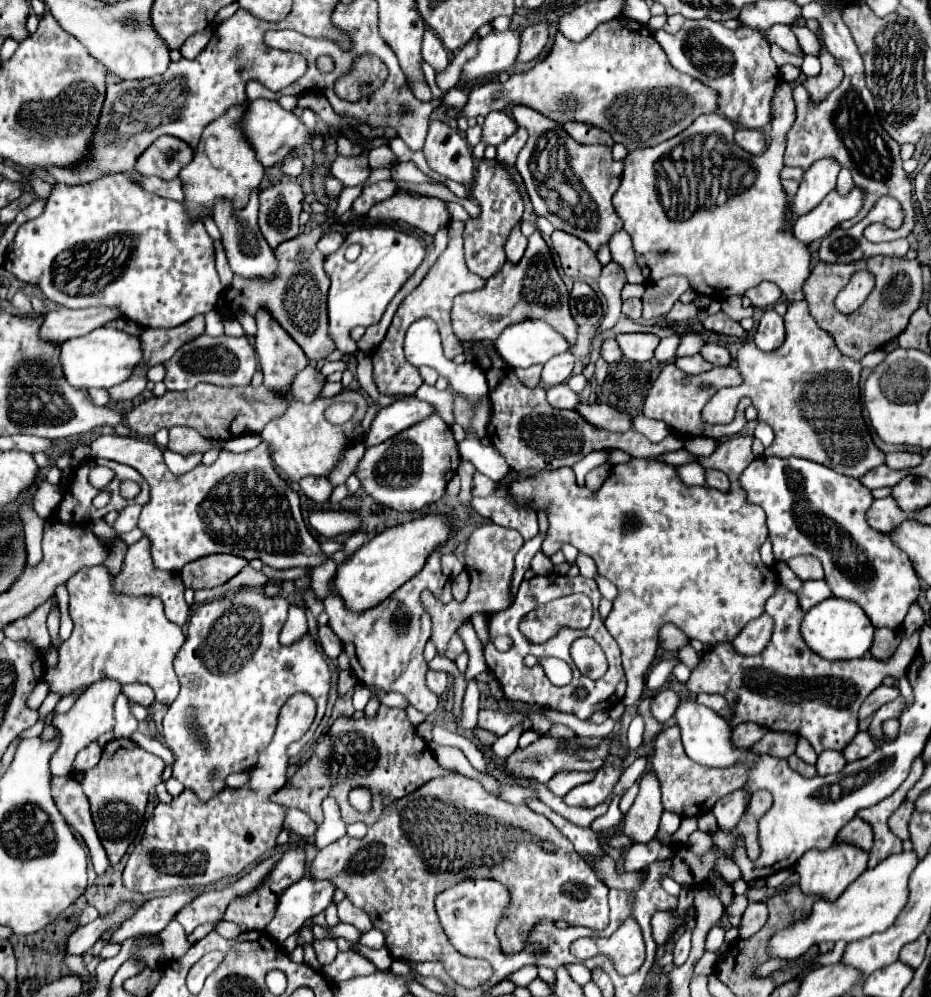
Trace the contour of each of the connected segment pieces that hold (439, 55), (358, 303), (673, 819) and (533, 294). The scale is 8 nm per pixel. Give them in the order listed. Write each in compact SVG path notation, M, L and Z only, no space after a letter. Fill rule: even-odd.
M425 30L421 49L423 60L436 71L442 71L448 65L448 51L444 49L438 35L434 35L431 30Z
M362 227L362 229L348 233L344 247L340 247L336 255L326 259L324 269L332 281L330 291L328 291L330 335L336 347L344 355L356 353L354 341L348 337L350 329L356 325L370 327L382 319L388 303L394 299L400 287L414 275L414 271L422 263L424 253L426 251L424 251L422 241L412 235L406 235L390 227ZM352 243L360 243L362 253L356 261L346 261L344 253L348 245Z
M664 813L664 815L661 816L659 829L655 838L670 843L670 837L668 837L668 835L674 833L676 829L678 829L678 825L680 825L680 817L678 817L678 815L674 815L674 813Z
M534 231L534 235L528 239L526 253L518 265L506 261L506 267L502 267L498 275L490 277L482 289L458 295L452 309L452 329L460 343L494 341L510 323L522 319L544 319L550 323L550 327L562 333L570 345L576 341L578 325L568 309L568 289L560 279L552 253L538 231Z

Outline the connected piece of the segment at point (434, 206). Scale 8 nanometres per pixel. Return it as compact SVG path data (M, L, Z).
M396 193L380 203L376 203L368 217L372 219L392 219L392 221L406 221L428 235L434 235L442 223L448 221L448 211L444 203L436 197L422 197L412 199L404 193Z

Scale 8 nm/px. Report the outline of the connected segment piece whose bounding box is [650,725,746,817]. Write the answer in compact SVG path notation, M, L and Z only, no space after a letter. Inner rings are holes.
M678 725L666 727L658 733L658 737L654 741L654 751L656 753L652 755L650 771L654 771L654 775L660 781L662 805L664 805L666 811L674 811L682 817L698 817L700 811L702 811L702 815L708 813L718 799L722 799L724 795L740 789L742 783L746 781L746 767L710 769L710 767L704 767L700 763L694 763L684 753Z

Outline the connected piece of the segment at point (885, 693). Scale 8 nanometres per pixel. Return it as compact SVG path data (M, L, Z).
M880 685L876 687L868 697L866 701L862 703L860 707L860 719L866 719L868 715L872 715L874 711L878 711L878 707L890 703L892 699L900 697L900 689L898 687L886 687L886 685Z

